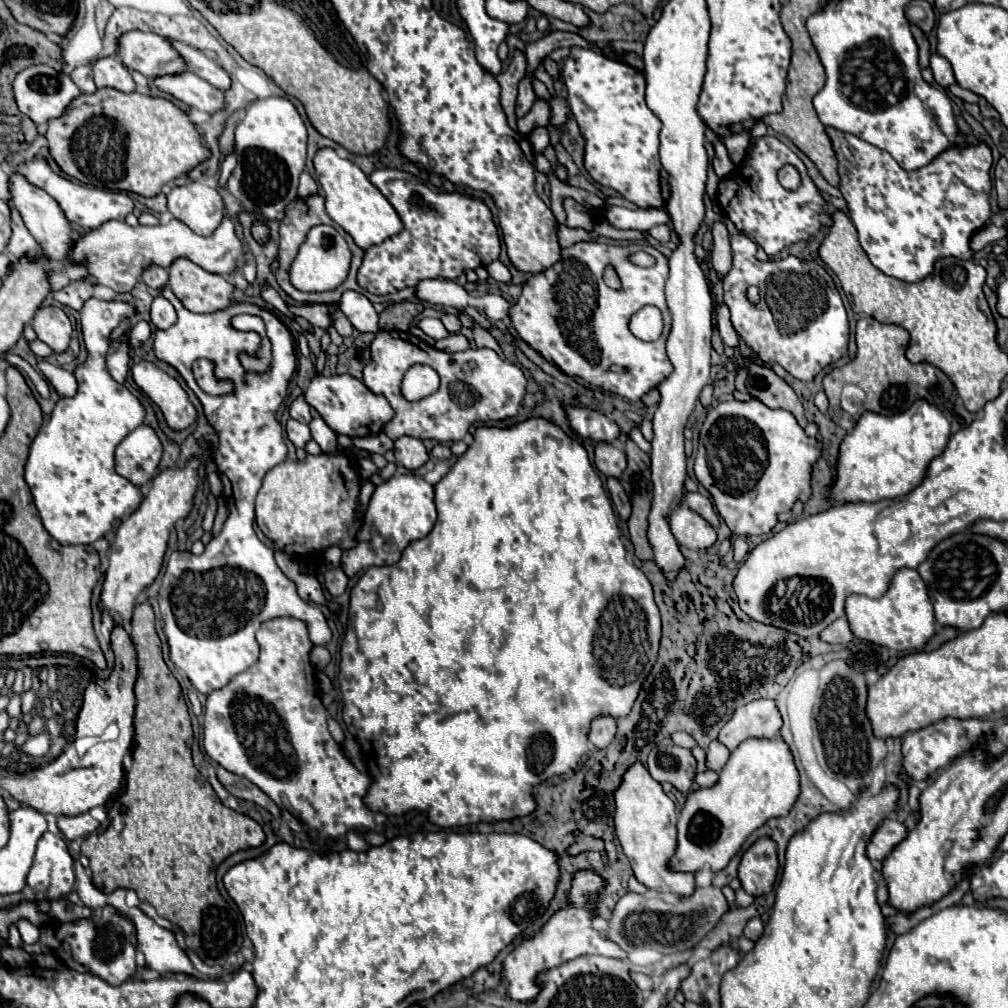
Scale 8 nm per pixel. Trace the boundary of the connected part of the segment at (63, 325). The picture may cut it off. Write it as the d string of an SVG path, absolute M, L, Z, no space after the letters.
M59 306L39 308L31 326L41 342L45 342L55 354L63 354L69 348L71 340L71 320Z

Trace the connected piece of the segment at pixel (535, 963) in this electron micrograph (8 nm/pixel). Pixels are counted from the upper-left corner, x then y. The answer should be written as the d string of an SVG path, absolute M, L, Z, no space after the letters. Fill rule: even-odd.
M579 870L573 878L573 888L569 892L569 900L571 900L571 906L557 912L555 916L551 916L551 920L543 926L541 932L537 932L531 940L525 940L521 946L517 946L507 958L505 958L505 964L503 964L503 982L507 984L507 994L513 998L513 1000L521 1000L521 1002L531 1002L535 1000L537 992L539 992L539 986L535 984L535 976L543 970L549 970L549 968L555 968L567 960L573 960L577 956L583 956L583 954L601 954L601 956L609 956L609 958L617 958L617 960L623 960L627 958L627 954L613 942L605 940L599 936L599 932L592 926L591 910L583 908L585 906L585 900L589 898L595 898L597 890L601 890L605 886L605 882L595 874L595 872L589 872L589 870Z

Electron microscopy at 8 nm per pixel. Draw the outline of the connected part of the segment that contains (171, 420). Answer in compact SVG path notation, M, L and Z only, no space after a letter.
M139 362L131 368L135 384L161 408L167 424L173 430L189 428L195 418L197 410L189 402L187 392L181 388L181 384L171 378L167 372L163 372L153 362Z

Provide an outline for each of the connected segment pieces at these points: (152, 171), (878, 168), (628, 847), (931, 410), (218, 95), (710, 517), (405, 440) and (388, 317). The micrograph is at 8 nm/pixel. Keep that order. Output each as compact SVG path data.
M101 88L93 94L79 94L67 106L63 116L49 122L47 140L53 160L65 174L101 190L135 192L147 198L157 196L163 184L187 174L211 156L211 150L203 144L195 124L173 102L139 92L125 94L115 88Z
M827 128L839 158L839 190L847 202L861 248L885 274L905 282L919 282L931 274L933 262L943 256L969 260L971 236L991 216L989 168L993 164L987 144L949 148L927 166L907 172L889 152L853 136Z
M641 762L633 764L615 792L615 830L625 856L631 862L635 878L651 890L671 892L679 898L695 892L695 874L671 870L671 858L677 850L677 812L673 800L663 792L661 784L651 778Z
M917 400L909 410L895 416L865 412L841 442L833 500L877 502L909 494L923 482L931 460L943 454L949 436L951 424L943 410L935 408L935 404L927 404L927 400Z
M183 72L179 76L161 76L153 82L157 88L173 94L177 100L201 112L215 114L219 110L225 110L225 92L211 86L193 72Z
M689 492L687 494L687 498L685 498L685 504L691 508L691 510L695 510L697 514L701 514L713 528L719 528L719 516L715 514L715 508L713 508L713 504L705 498L705 496L701 496L699 492Z
M403 436L403 438L395 440L393 452L395 452L397 462L403 464L407 470L417 470L429 460L429 454L427 454L427 448L423 446L423 442L417 438L411 438L411 436Z
M397 302L397 304L387 304L385 310L379 316L379 326L381 330L399 330L407 332L413 320L423 312L421 302Z

